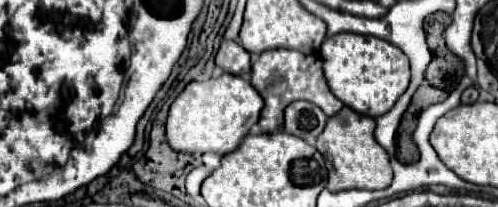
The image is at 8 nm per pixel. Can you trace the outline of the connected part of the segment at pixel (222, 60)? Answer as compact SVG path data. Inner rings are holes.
M227 39L221 41L221 47L215 55L215 63L231 75L245 75L251 71L251 55L245 51L245 47Z

